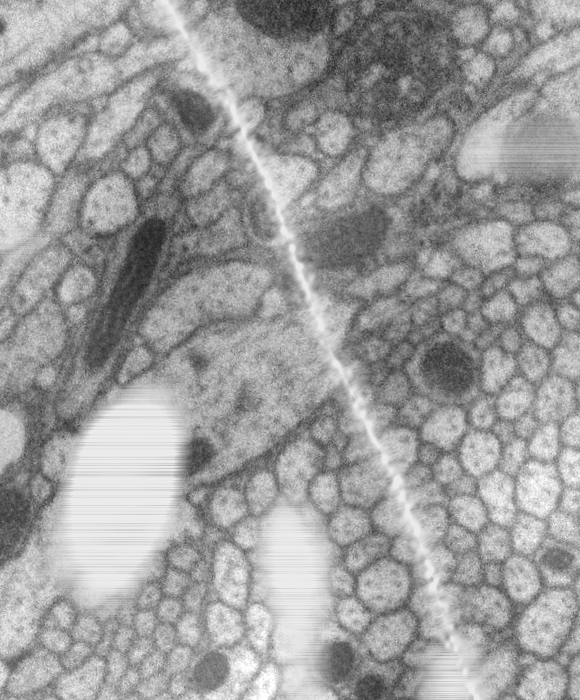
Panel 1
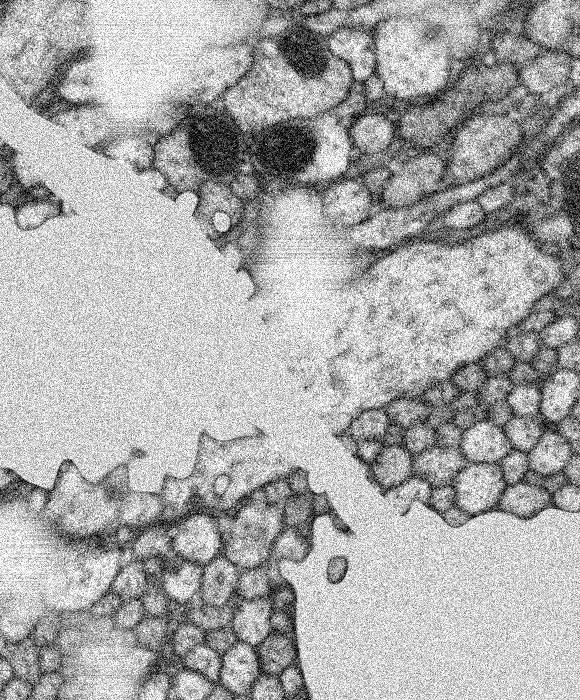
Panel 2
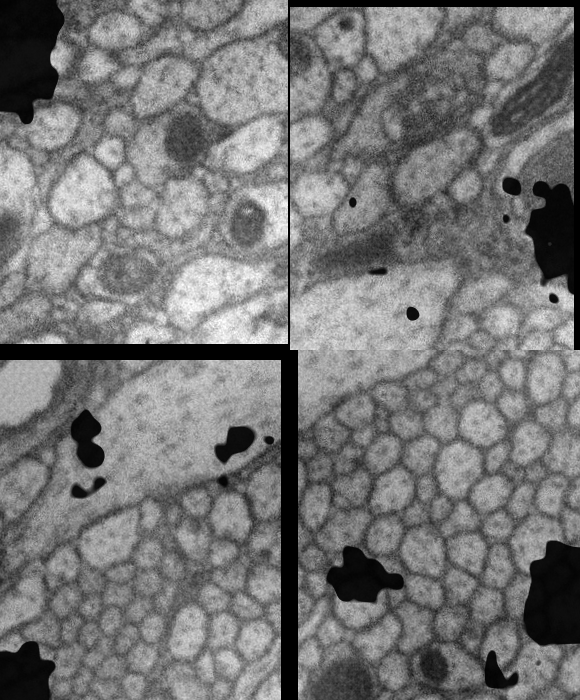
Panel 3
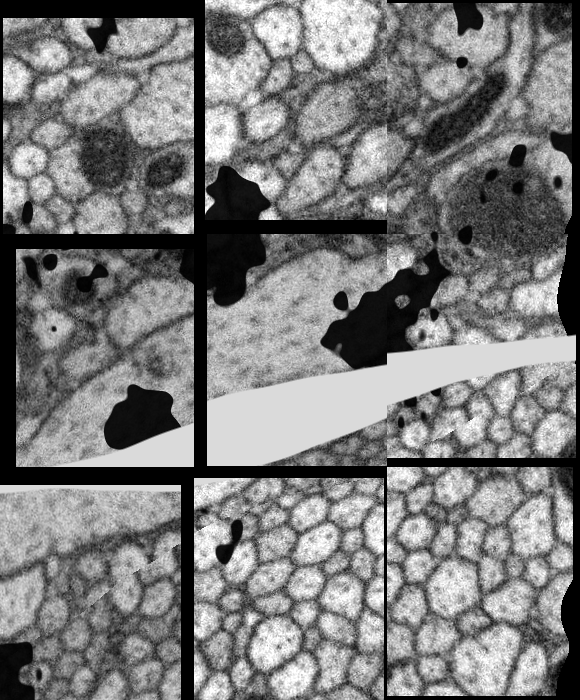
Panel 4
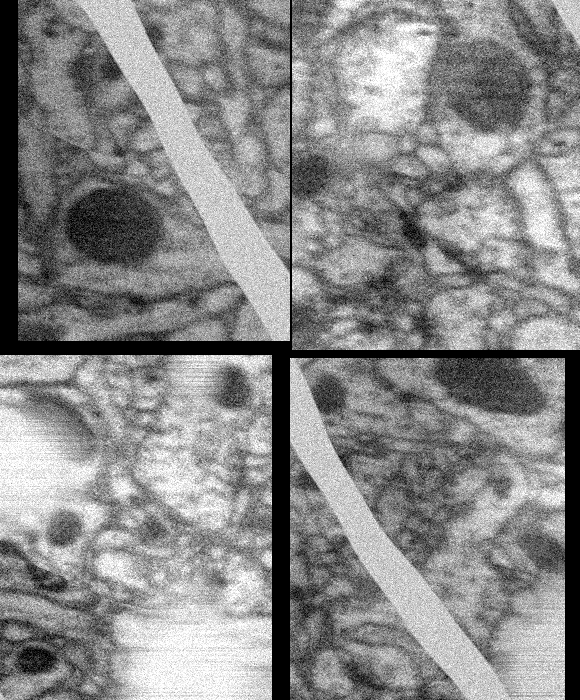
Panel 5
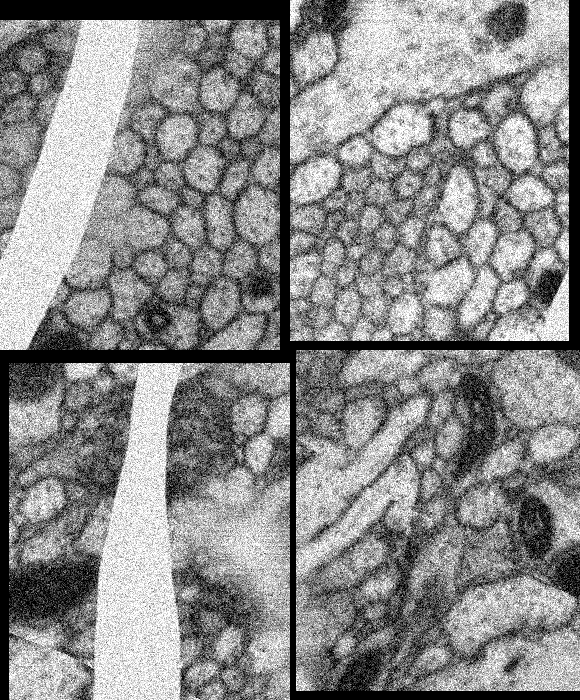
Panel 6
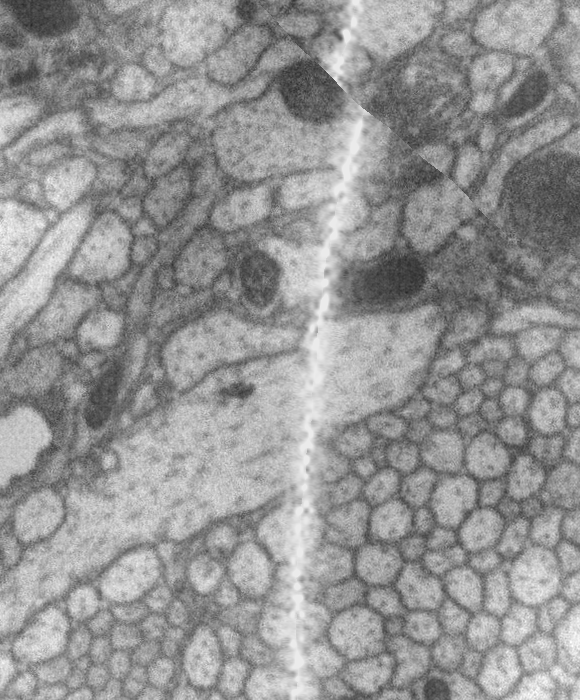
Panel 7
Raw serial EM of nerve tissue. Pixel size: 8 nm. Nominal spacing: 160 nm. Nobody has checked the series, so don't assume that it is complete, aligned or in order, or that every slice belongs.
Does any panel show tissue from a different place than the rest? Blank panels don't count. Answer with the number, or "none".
5

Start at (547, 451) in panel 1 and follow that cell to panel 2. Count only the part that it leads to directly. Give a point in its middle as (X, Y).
(569, 501)

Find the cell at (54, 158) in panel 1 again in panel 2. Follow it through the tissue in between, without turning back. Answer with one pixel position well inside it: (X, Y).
(77, 129)

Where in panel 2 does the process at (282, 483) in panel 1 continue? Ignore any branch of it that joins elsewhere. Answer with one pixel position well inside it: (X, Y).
(248, 541)

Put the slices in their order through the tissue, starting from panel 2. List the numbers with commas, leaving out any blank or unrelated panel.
2, 4, 3, 7, 6, 1

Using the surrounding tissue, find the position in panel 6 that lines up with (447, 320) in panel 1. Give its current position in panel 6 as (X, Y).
(182, 32)

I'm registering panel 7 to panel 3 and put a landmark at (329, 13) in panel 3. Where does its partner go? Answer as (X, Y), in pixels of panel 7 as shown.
(325, 32)

